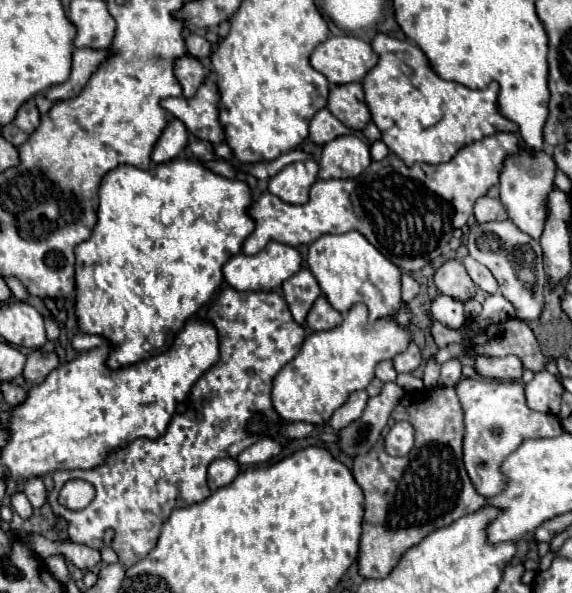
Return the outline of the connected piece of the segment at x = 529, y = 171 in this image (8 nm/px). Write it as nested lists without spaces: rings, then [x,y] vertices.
[[[522,148],[518,156],[512,156],[506,160],[500,172],[500,200],[508,212],[508,218],[534,240],[538,240],[544,230],[546,196],[548,196],[548,190],[552,190],[554,186],[554,170],[556,170],[556,164],[550,154],[546,152],[528,154]]]

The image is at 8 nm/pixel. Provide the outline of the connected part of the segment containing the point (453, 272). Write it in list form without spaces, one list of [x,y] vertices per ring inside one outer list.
[[[446,260],[434,274],[438,292],[454,296],[456,300],[466,302],[474,296],[474,282],[468,276],[466,268],[458,260]]]

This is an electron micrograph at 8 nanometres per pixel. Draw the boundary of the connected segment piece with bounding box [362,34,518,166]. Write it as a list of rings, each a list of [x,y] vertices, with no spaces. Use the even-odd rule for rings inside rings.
[[[378,34],[372,40],[372,50],[378,54],[378,64],[362,80],[366,104],[368,104],[372,122],[382,132],[382,142],[390,148],[390,152],[394,152],[408,166],[412,166],[414,162],[444,164],[460,148],[464,148],[476,140],[482,140],[496,132],[518,132],[518,126],[514,122],[510,122],[508,118],[504,118],[496,108],[496,98],[498,98],[498,90],[500,90],[500,86],[496,82],[490,82],[484,90],[472,90],[458,82],[442,80],[428,66],[424,52],[407,39],[399,40],[390,38],[386,34]]]

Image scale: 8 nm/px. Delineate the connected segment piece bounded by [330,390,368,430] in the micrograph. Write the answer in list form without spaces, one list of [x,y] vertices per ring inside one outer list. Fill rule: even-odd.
[[[356,390],[356,392],[352,392],[352,394],[348,396],[348,400],[332,414],[330,426],[332,426],[334,430],[342,430],[342,428],[350,426],[354,420],[360,418],[366,402],[368,402],[366,390]]]

